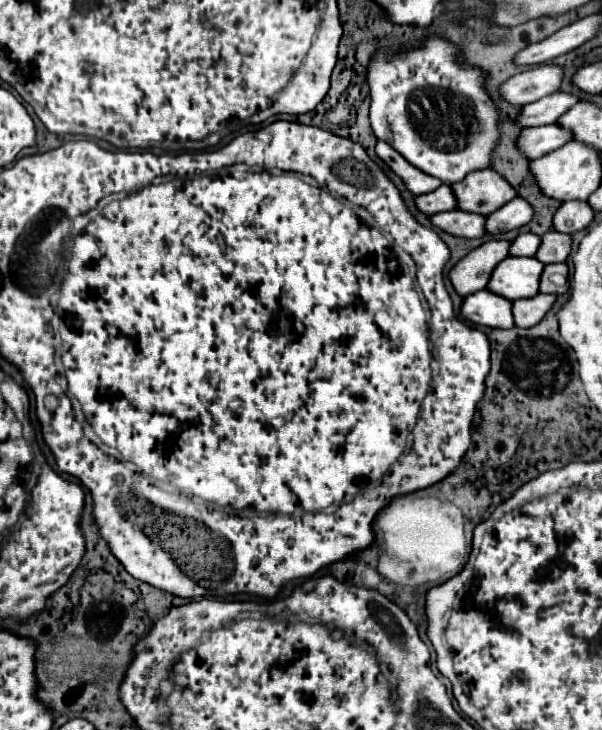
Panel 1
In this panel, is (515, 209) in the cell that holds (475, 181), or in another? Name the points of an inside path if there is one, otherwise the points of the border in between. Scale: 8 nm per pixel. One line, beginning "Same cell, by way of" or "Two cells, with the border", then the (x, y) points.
Two cells, with the border (486, 217), (488, 214), (492, 214), (494, 210), (504, 206), (506, 202), (517, 197)

